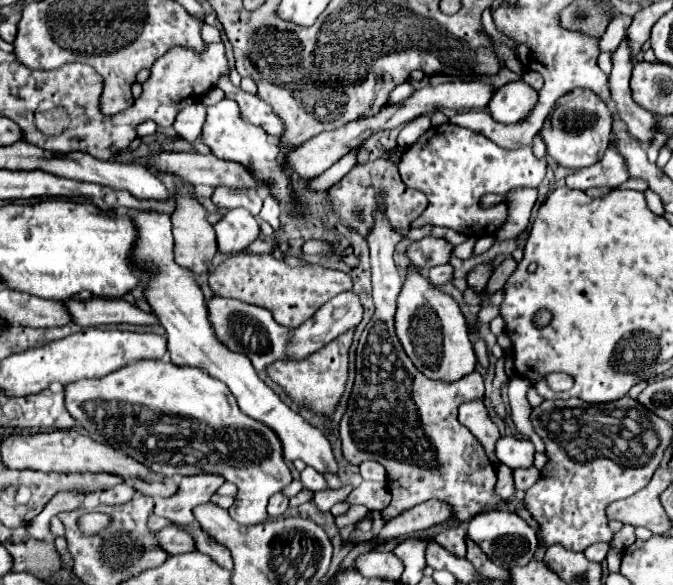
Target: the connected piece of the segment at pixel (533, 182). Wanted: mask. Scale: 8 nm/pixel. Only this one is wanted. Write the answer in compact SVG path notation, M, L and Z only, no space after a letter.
M446 122L434 126L406 150L398 166L404 184L424 192L428 198L428 208L412 222L410 228L434 224L452 228L466 236L492 236L506 222L508 204L500 202L494 208L482 208L480 196L486 192L506 196L516 188L538 188L546 176L546 166L546 158L536 158L532 146L506 150L484 134L460 128L456 124Z

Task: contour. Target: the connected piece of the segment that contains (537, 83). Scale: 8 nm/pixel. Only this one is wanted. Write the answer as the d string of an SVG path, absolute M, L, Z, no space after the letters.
M526 70L523 72L522 80L528 85L532 86L536 91L540 91L544 85L544 80L540 74L532 70Z

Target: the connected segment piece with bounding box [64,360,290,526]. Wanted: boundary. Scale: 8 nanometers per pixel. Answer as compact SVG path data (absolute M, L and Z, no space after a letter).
M138 360L138 362L130 362L126 366L122 366L120 370L114 370L112 374L104 376L104 378L98 378L98 380L78 380L78 382L72 382L72 384L66 384L64 386L64 404L66 404L66 410L74 416L76 422L80 422L90 434L100 434L106 444L118 448L120 452L128 454L130 458L142 462L144 466L148 466L150 470L154 472L162 472L164 476L174 476L174 474L180 474L180 476L194 476L194 474L200 474L200 472L218 472L220 476L224 476L228 482L232 482L238 492L236 492L236 500L234 504L230 506L230 516L238 522L238 524L244 524L244 526L252 526L252 524L260 524L268 518L268 512L266 512L266 504L268 504L268 498L274 494L274 492L280 492L288 482L290 482L290 470L284 462L284 456L282 456L282 448L280 448L280 440L276 440L276 434L252 420L252 418L246 418L246 414L240 412L238 404L236 404L236 398L232 396L232 392L228 392L228 388L224 384L220 384L220 380L208 376L204 370L200 368L190 368L190 366L176 366L172 362L164 362L164 360Z

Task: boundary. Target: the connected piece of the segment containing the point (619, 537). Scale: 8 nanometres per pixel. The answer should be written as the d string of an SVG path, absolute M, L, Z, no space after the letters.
M624 525L620 531L614 534L613 539L610 543L612 548L624 550L623 547L632 545L635 540L635 527L630 525Z

